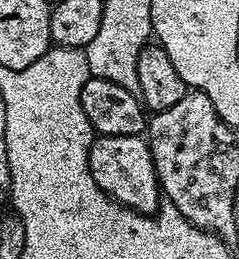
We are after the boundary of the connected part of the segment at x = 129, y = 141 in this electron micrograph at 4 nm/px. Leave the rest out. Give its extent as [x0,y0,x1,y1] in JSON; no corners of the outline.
[90,136,160,214]

